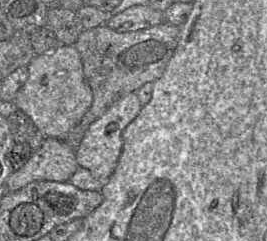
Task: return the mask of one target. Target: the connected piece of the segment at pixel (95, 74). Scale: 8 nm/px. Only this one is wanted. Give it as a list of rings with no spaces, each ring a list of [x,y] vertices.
[[[170,22],[159,23],[153,27],[132,32],[117,32],[106,24],[91,29],[84,29],[79,34],[74,46],[80,54],[83,73],[92,90],[93,101],[80,123],[67,134],[63,141],[73,149],[77,149],[90,125],[101,117],[116,99],[126,93],[136,92],[145,83],[153,83],[158,79],[163,74],[167,63],[175,51],[179,40],[179,33],[180,26]]]

